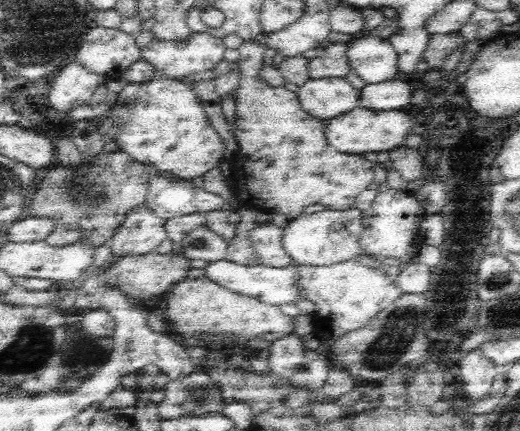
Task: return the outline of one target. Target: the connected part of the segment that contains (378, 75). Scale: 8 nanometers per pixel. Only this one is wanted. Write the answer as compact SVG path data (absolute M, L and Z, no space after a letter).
M361 35L349 44L349 63L365 84L379 84L403 77L397 52L390 40Z

